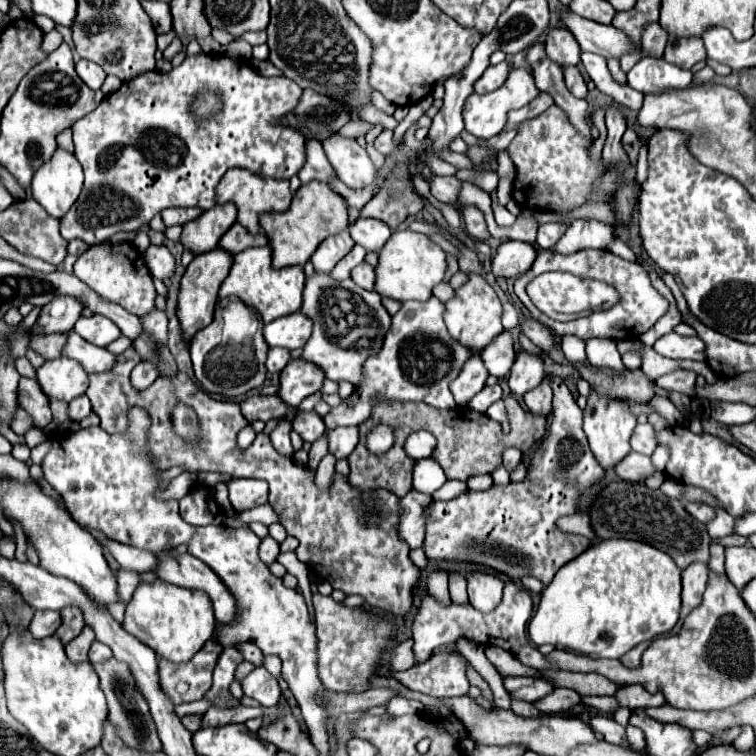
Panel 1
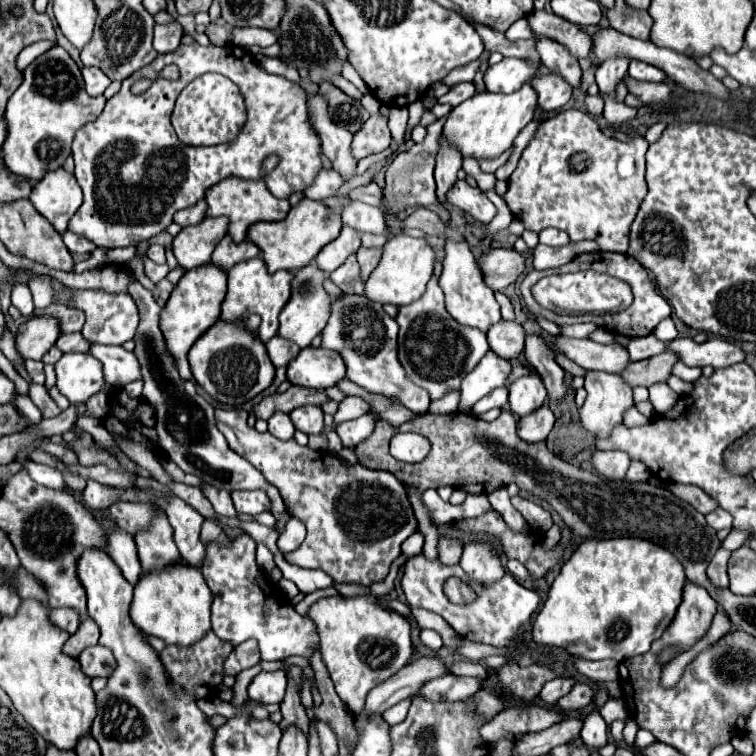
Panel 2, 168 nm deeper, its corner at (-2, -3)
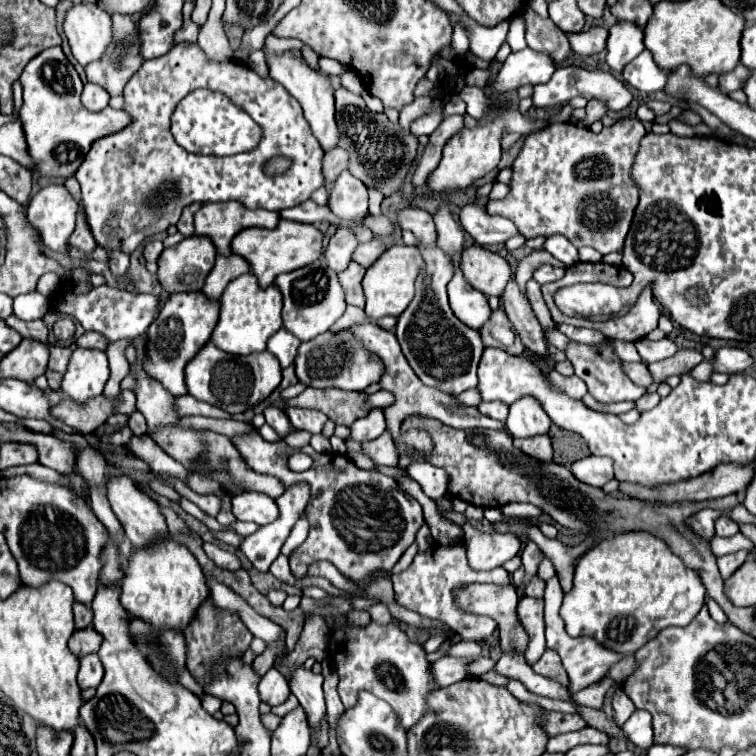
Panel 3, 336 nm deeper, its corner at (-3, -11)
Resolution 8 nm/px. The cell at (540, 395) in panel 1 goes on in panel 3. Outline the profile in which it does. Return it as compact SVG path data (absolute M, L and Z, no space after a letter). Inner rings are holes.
M540 434L540 436L532 436L532 438L516 438L514 446L536 460L542 460L542 462L552 460L552 446L550 446L548 434Z

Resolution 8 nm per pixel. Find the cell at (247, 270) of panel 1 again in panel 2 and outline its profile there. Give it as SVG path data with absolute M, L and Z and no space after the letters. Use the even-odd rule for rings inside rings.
M253 258L253 260L235 264L231 268L231 272L227 272L227 276L229 276L229 290L227 290L227 296L223 302L221 320L235 324L235 322L247 320L251 314L259 314L261 328L257 328L257 338L261 342L267 342L269 338L273 338L277 334L277 326L279 326L277 316L291 298L291 272L279 270L275 274L269 274L263 260Z

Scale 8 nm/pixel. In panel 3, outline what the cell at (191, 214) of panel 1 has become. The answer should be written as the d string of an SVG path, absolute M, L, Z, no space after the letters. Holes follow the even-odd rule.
M190 204L188 208L184 208L182 218L180 218L180 222L176 224L178 232L180 232L180 234L184 234L186 238L194 234L194 214L196 214L196 210L198 210L198 208L200 208L200 204Z

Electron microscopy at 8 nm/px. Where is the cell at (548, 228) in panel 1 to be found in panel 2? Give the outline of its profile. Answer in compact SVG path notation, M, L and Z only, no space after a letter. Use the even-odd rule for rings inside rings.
M547 228L539 232L539 242L547 244L547 246L567 246L571 240L567 236L567 232L559 230L559 228Z

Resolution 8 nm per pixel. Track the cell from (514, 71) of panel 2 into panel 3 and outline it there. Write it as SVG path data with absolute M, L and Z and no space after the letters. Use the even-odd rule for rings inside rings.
M530 48L512 52L506 62L502 64L500 72L490 82L490 88L494 94L510 94L516 92L520 86L536 86L540 82L546 82L554 74L556 66L546 56L540 56L540 52L532 52Z

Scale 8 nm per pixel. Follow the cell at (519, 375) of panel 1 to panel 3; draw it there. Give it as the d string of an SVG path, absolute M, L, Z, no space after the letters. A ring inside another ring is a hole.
M522 396L510 406L506 428L514 438L528 438L536 434L546 434L550 428L548 414L534 396Z

